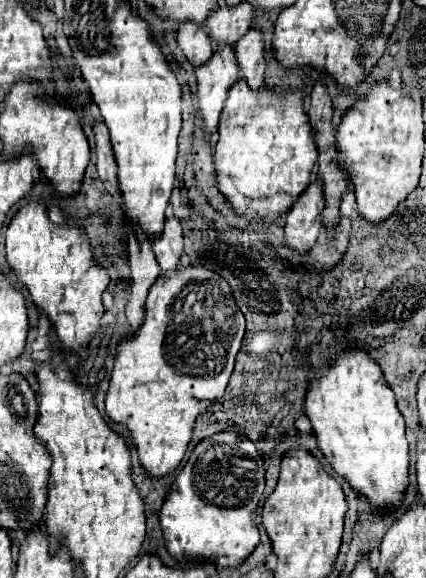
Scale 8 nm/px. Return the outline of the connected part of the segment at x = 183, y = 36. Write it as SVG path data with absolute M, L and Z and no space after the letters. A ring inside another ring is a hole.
M192 20L178 26L176 40L178 40L178 46L182 48L182 52L186 54L186 58L194 66L204 64L214 52L212 40L210 40L210 34L206 32L206 28L202 24L192 22Z

